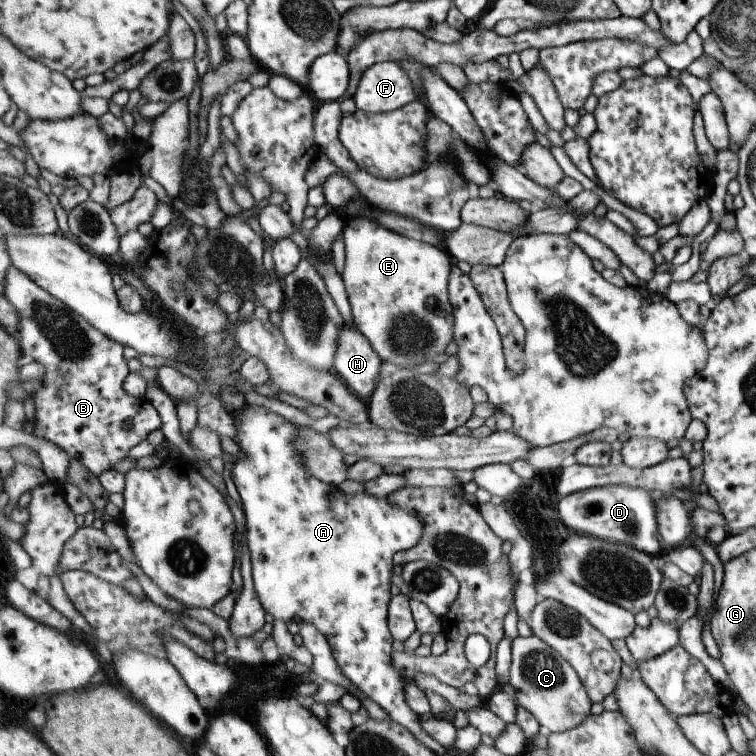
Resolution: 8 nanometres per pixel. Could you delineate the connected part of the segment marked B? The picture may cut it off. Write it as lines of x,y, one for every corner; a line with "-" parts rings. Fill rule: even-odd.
11,264
8,272
8,286
4,295
13,303
20,314
18,339
26,355
39,360
46,366
45,384
34,394
35,415
26,416
23,430
29,434
40,435
66,451
73,460
80,460
95,476
111,470
129,456
129,452
149,438
151,432
162,430
162,418
152,401
146,396
137,398
125,392
125,380
128,378
129,366
125,362
124,344
109,338
104,332
97,330
76,313
73,308
50,292
41,288
25,272
21,272

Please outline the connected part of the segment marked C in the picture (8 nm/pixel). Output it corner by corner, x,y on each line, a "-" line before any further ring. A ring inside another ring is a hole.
534,634
514,639
510,682
517,690
519,704
525,706
539,724
551,733
573,730
591,714
591,697
575,668
557,650

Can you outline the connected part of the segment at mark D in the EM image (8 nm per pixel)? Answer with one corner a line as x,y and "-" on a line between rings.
628,485
595,487
563,497
557,509
560,520
570,532
632,545
653,556
659,555
659,542
656,508
651,494
648,490

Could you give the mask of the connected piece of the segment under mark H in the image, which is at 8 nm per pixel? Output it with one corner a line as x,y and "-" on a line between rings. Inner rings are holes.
344,323
337,338
335,374
365,402
371,401
381,384
383,360
371,340
356,325

